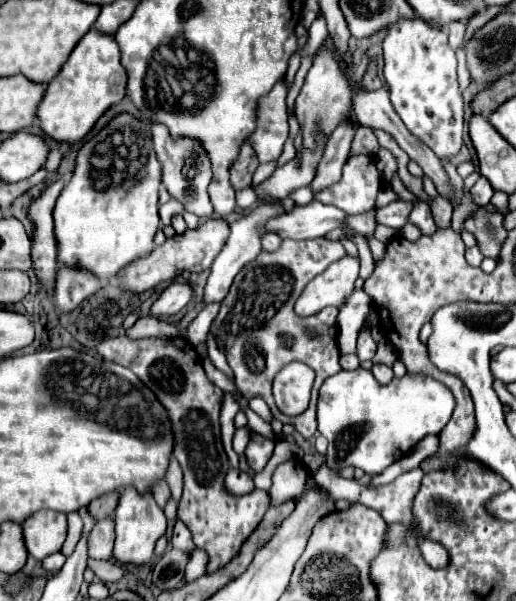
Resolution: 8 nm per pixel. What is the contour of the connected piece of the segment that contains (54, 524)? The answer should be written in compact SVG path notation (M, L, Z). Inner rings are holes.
M39 510L23 522L23 536L33 558L43 560L61 550L67 534L67 516L55 510Z

